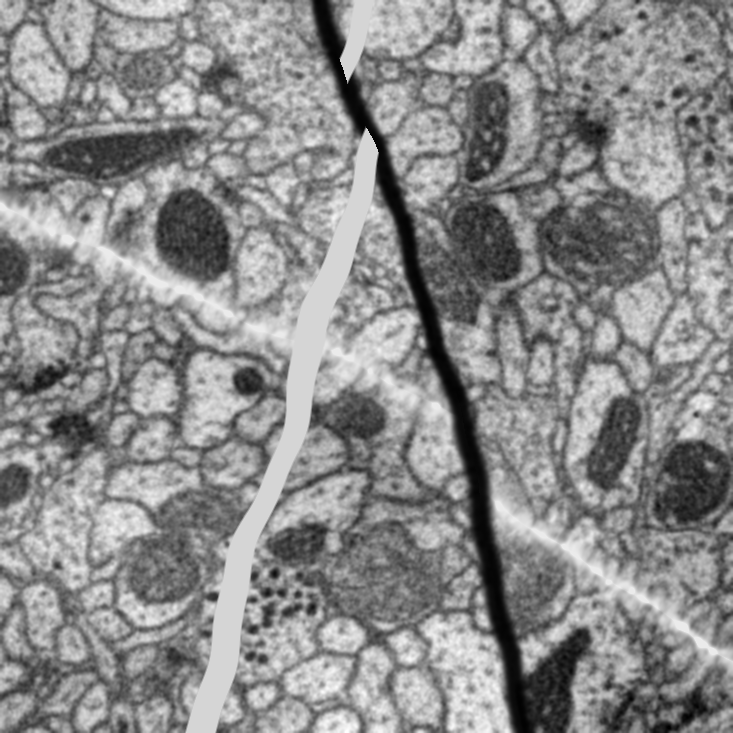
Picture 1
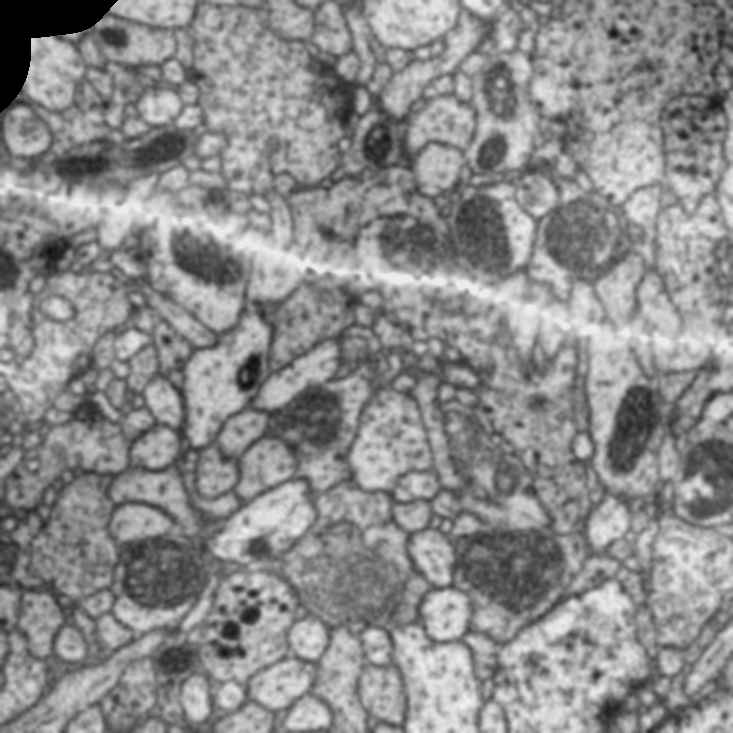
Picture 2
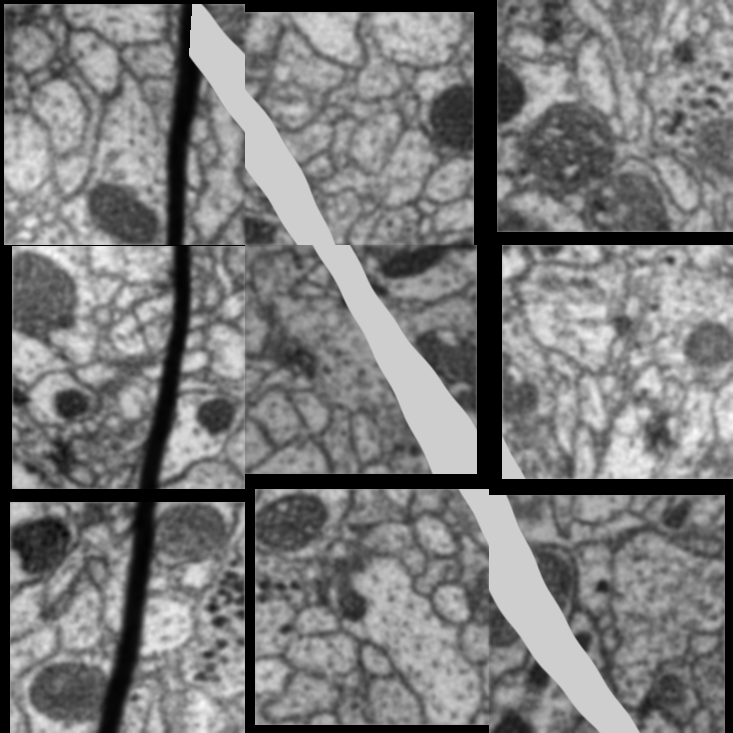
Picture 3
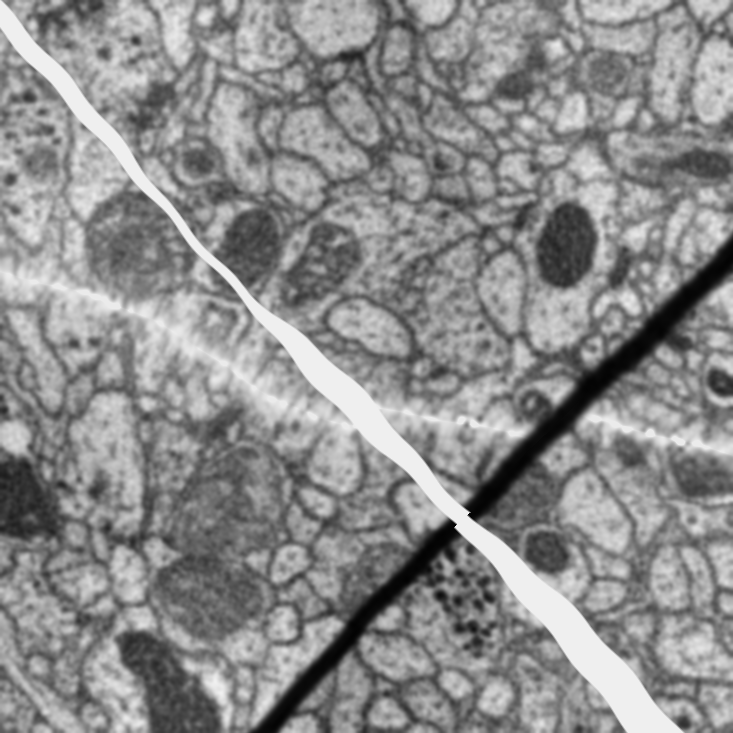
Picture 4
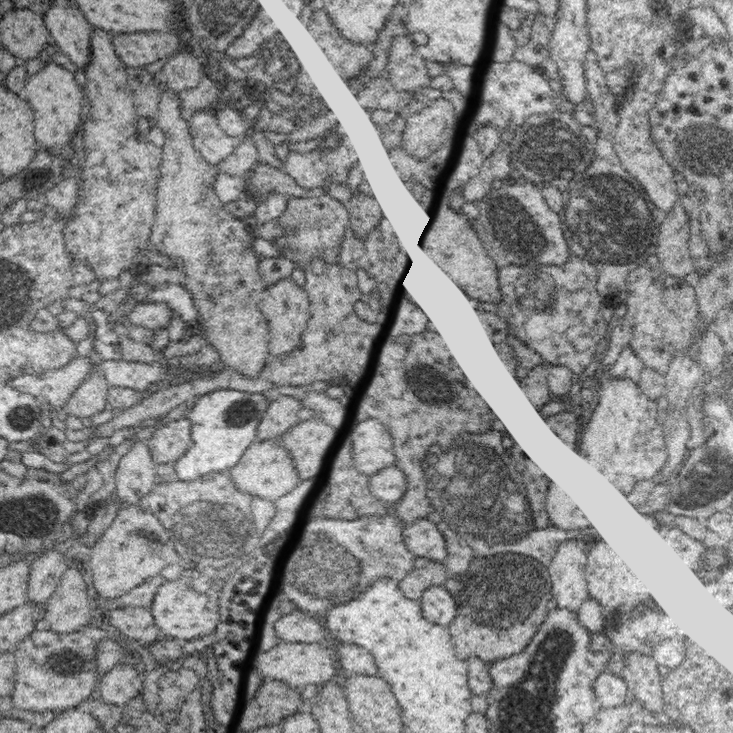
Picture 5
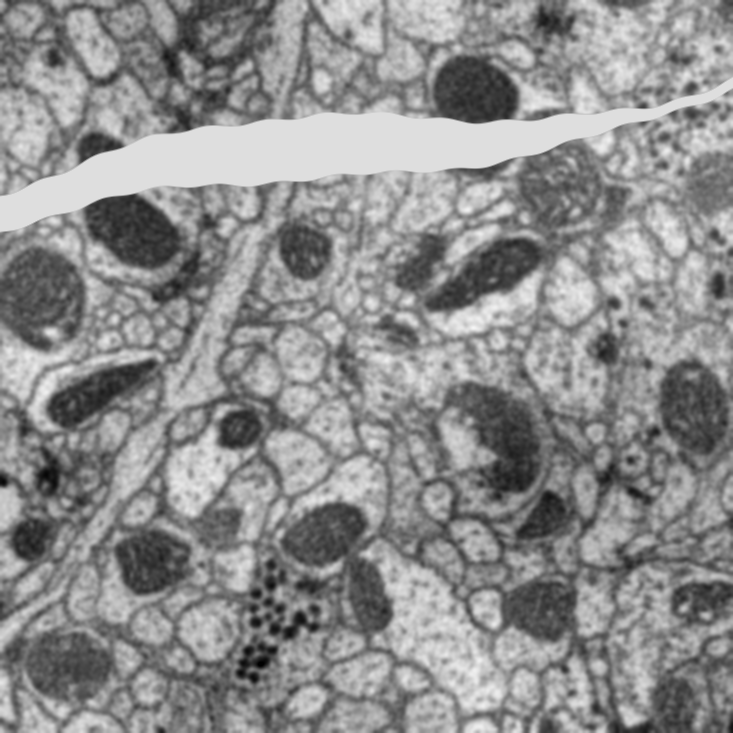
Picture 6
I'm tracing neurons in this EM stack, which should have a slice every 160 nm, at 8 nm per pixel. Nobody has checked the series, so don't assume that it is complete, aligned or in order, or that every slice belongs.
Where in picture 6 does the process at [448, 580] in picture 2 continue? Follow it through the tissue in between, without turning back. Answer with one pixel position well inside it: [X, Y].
[472, 536]

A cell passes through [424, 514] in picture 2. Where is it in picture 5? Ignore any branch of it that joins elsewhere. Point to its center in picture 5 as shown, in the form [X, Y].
[428, 392]

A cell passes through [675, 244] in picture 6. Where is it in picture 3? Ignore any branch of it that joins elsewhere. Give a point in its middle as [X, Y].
[682, 186]

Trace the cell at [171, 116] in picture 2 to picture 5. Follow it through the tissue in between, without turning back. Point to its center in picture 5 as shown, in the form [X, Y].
[211, 141]

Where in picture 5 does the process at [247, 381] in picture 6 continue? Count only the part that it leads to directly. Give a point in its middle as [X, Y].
[192, 226]

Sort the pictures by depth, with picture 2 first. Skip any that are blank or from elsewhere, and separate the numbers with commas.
2, 1, 4, 5, 3, 6

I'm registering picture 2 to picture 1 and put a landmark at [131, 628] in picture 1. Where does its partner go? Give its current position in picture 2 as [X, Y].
[140, 631]

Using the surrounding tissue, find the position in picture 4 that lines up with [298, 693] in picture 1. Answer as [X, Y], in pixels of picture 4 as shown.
[434, 684]

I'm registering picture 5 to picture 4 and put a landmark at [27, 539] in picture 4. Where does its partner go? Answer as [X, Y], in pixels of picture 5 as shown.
[700, 506]

